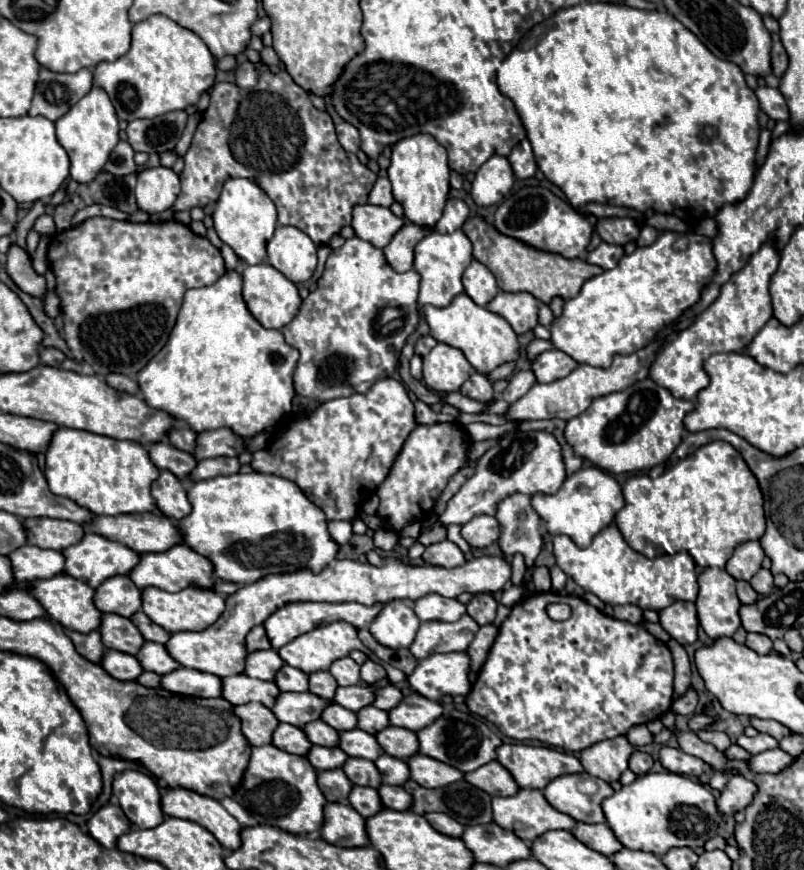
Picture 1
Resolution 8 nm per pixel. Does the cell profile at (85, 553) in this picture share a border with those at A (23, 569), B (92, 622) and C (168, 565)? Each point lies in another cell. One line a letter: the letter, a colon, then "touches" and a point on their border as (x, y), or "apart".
A: touches (63, 561)
B: touches (79, 579)
C: touches (135, 564)

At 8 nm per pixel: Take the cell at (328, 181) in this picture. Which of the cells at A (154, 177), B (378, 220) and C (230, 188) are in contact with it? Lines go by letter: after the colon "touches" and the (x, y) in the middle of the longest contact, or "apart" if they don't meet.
A: touches (174, 201)
B: touches (352, 210)
C: touches (258, 186)

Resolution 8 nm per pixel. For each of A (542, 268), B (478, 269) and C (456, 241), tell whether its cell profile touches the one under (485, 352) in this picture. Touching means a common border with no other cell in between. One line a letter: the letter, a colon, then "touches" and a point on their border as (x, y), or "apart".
A: apart
B: touches (473, 300)
C: touches (441, 307)

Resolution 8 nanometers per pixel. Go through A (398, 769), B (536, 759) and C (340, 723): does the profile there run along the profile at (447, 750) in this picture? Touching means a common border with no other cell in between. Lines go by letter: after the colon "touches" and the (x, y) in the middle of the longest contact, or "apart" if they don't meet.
A: apart
B: touches (496, 749)
C: apart

